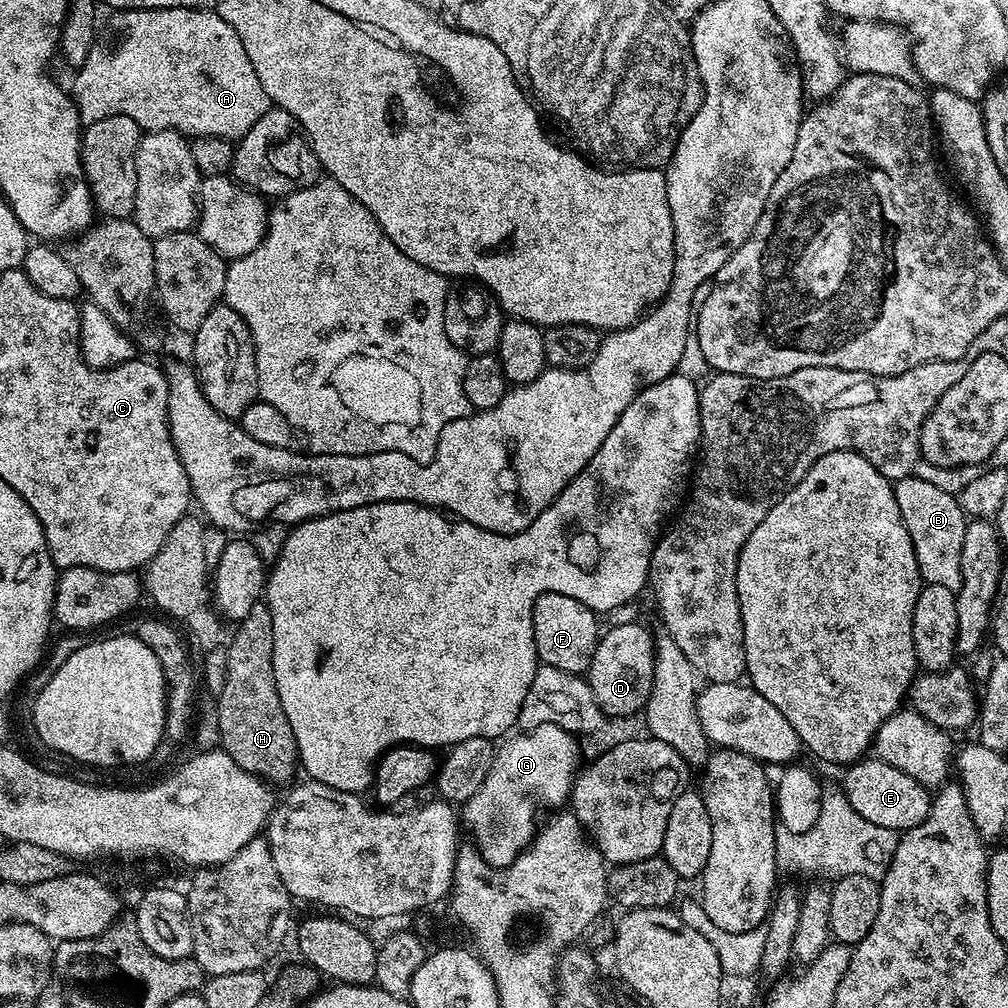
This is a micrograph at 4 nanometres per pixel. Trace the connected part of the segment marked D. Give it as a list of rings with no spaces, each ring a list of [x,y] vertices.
[[[620,624],[601,635],[586,679],[605,717],[632,716],[635,712],[637,715],[643,709],[650,698],[655,657],[653,633],[648,633],[640,624]]]

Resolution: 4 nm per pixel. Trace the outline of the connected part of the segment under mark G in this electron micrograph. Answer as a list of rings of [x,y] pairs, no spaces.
[[[543,724],[537,728],[527,729],[524,736],[513,735],[505,739],[504,744],[495,749],[492,765],[486,774],[486,782],[478,786],[478,790],[462,805],[462,820],[472,827],[474,847],[480,857],[492,868],[509,868],[520,853],[532,843],[537,831],[536,803],[545,804],[548,810],[556,810],[569,803],[572,793],[572,781],[576,779],[578,769],[581,767],[580,744],[575,735],[559,728],[557,724]]]

